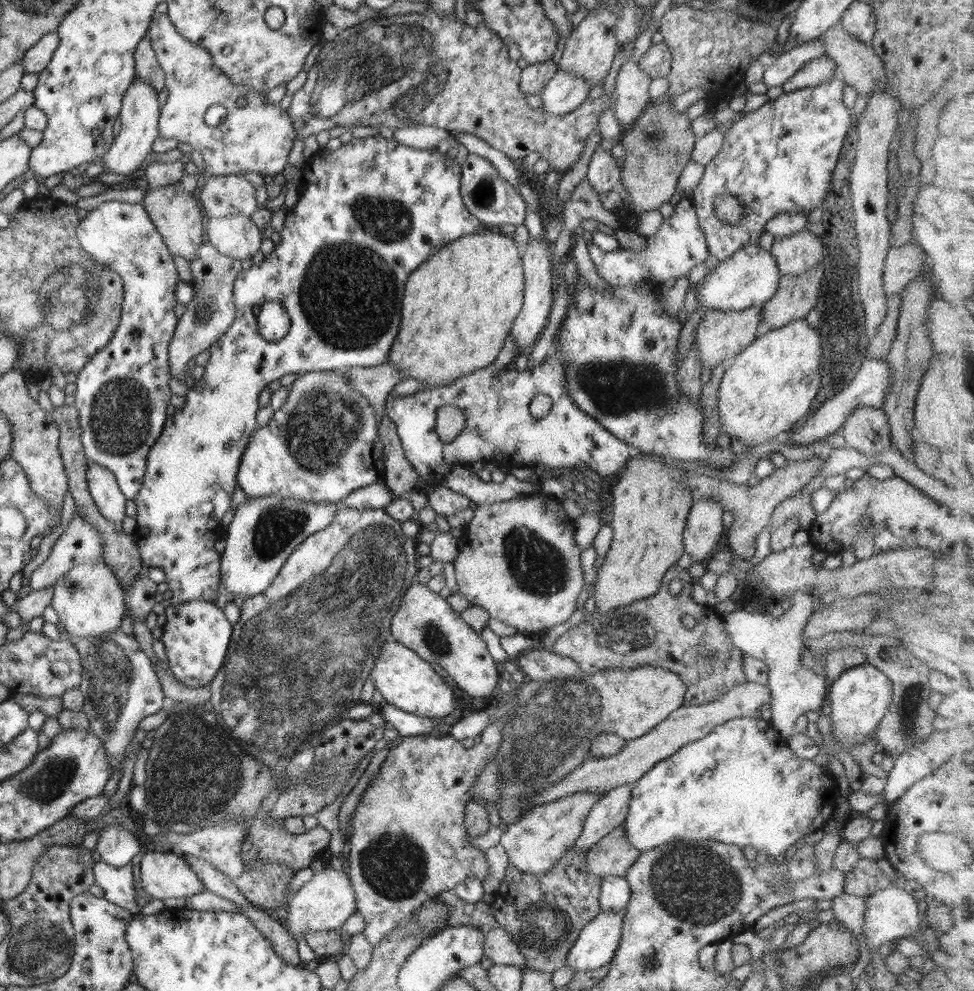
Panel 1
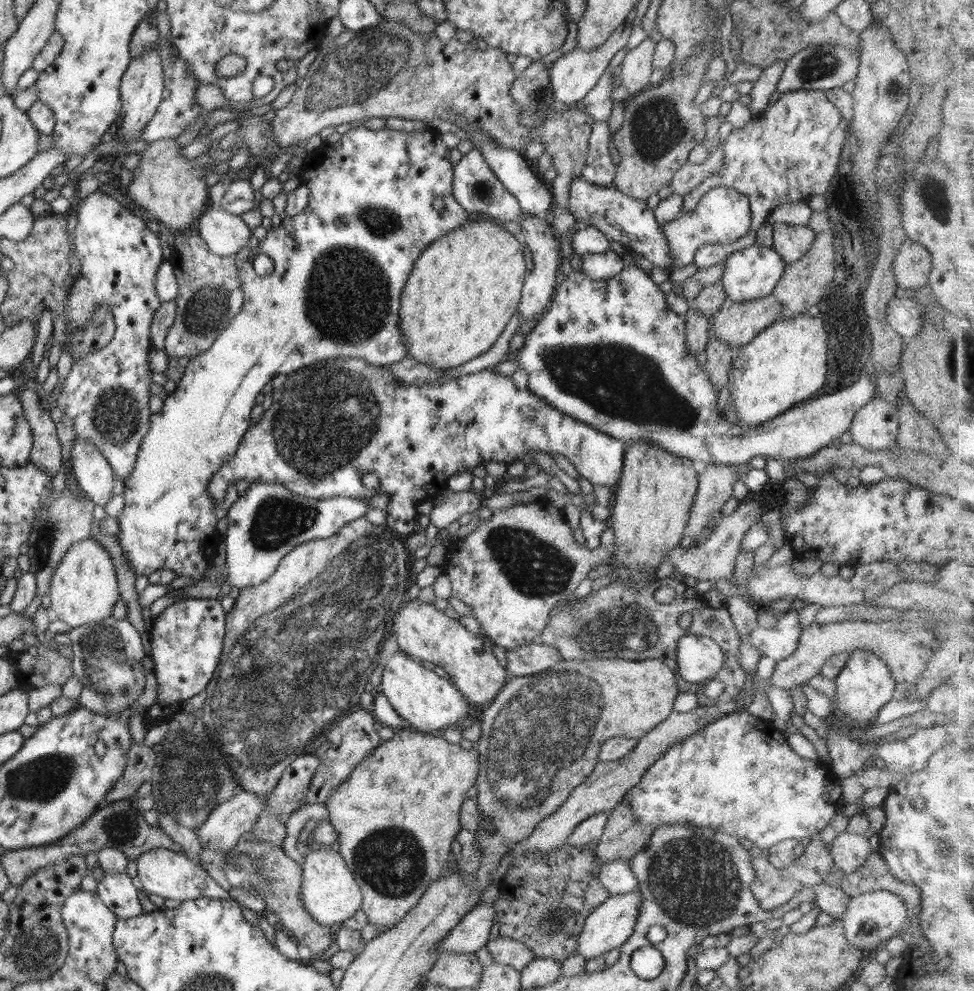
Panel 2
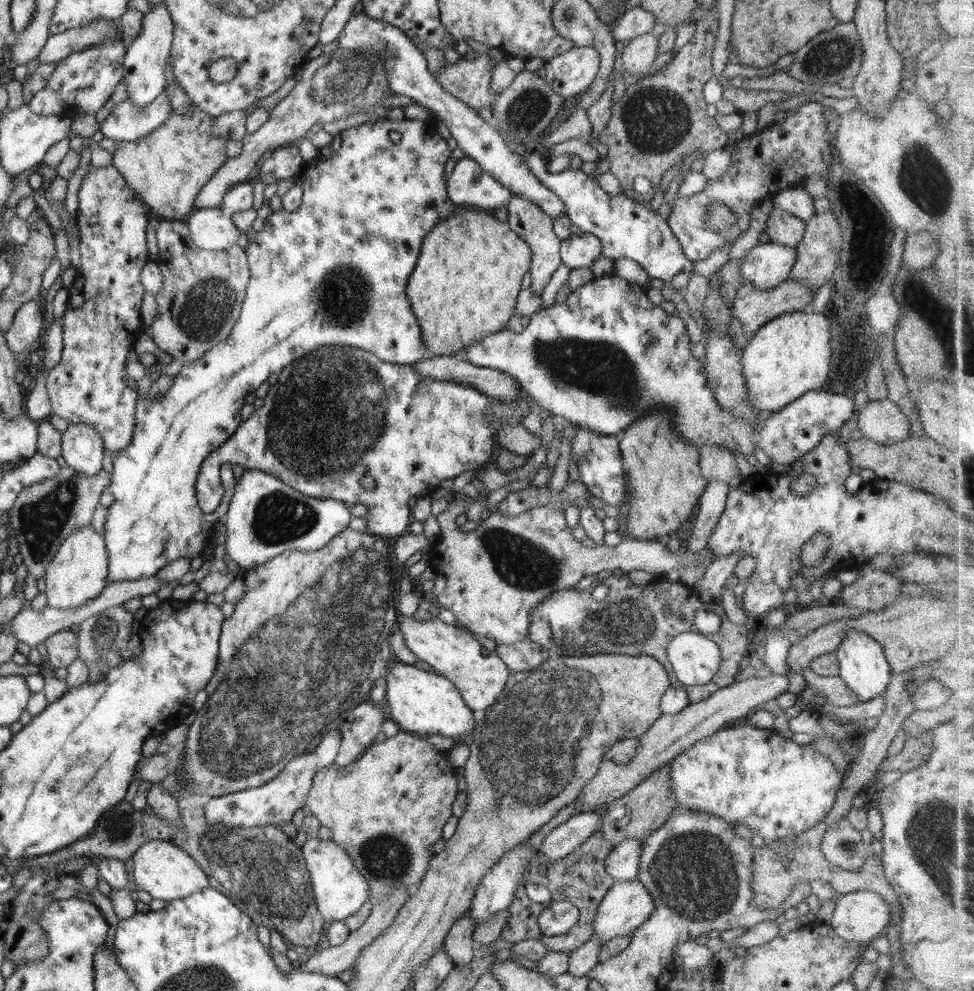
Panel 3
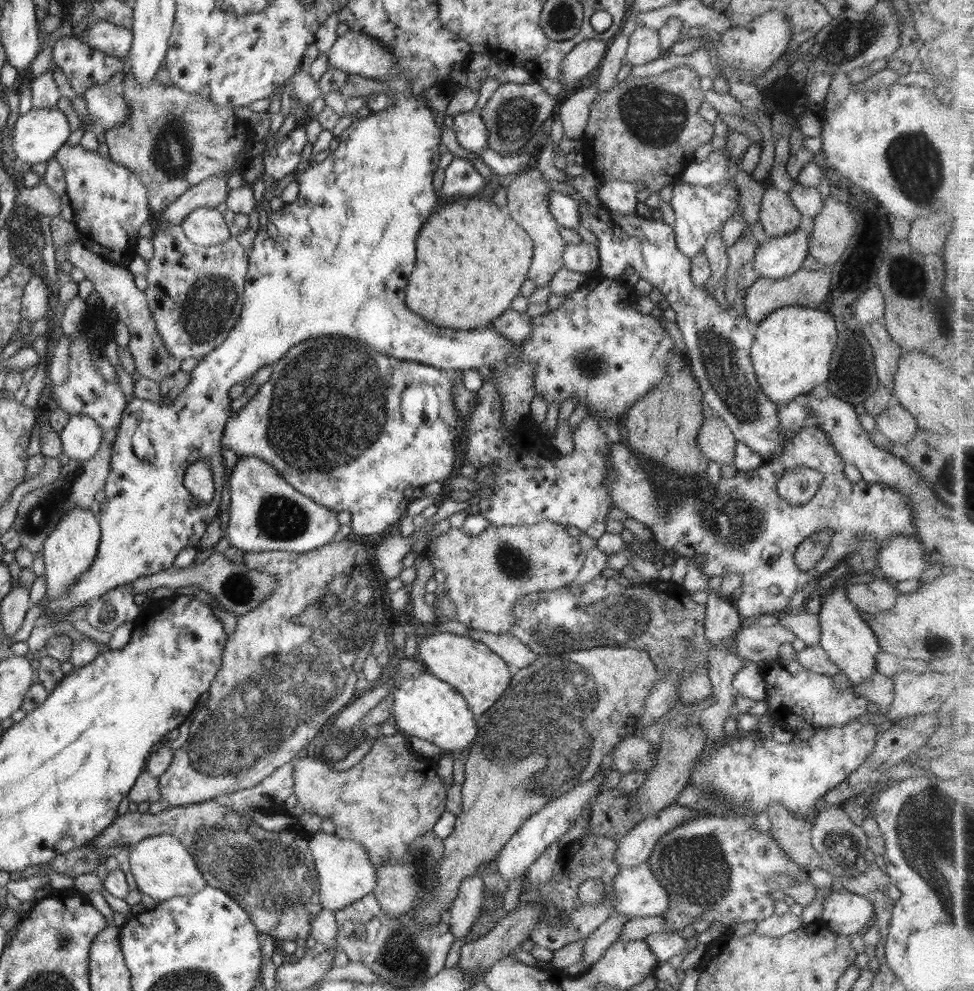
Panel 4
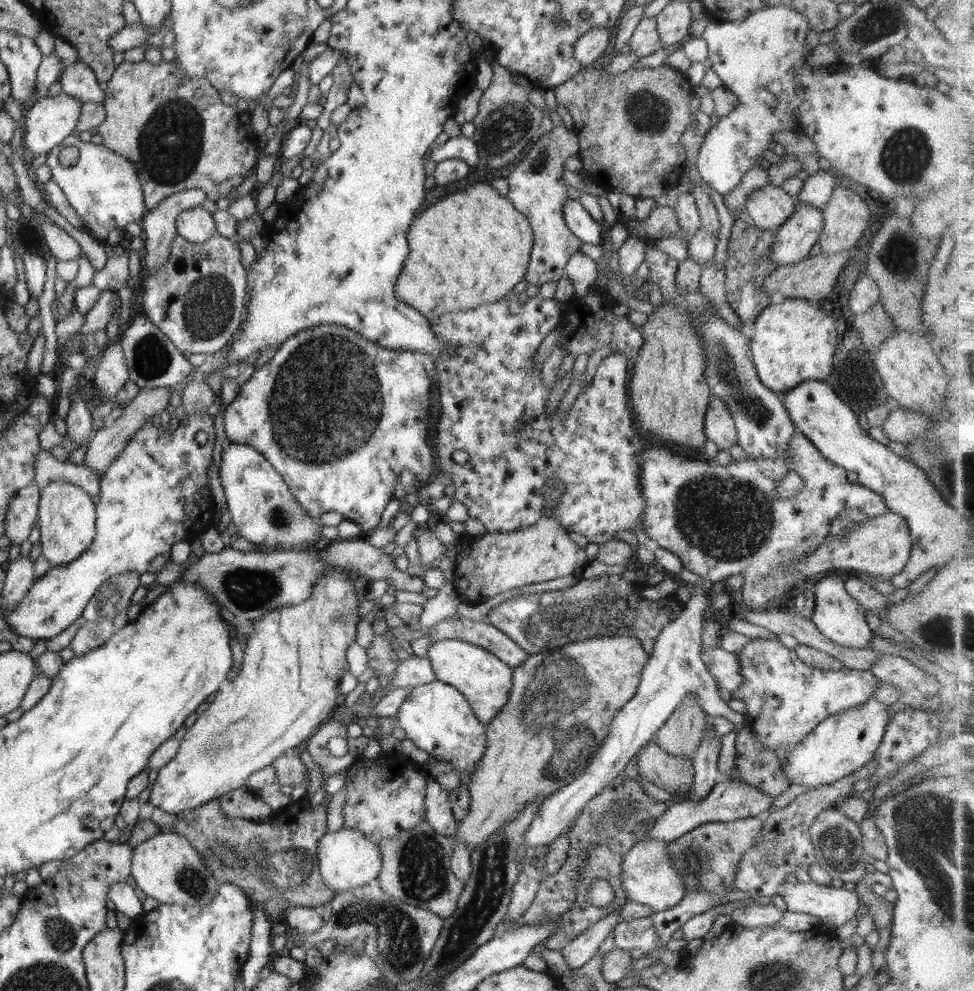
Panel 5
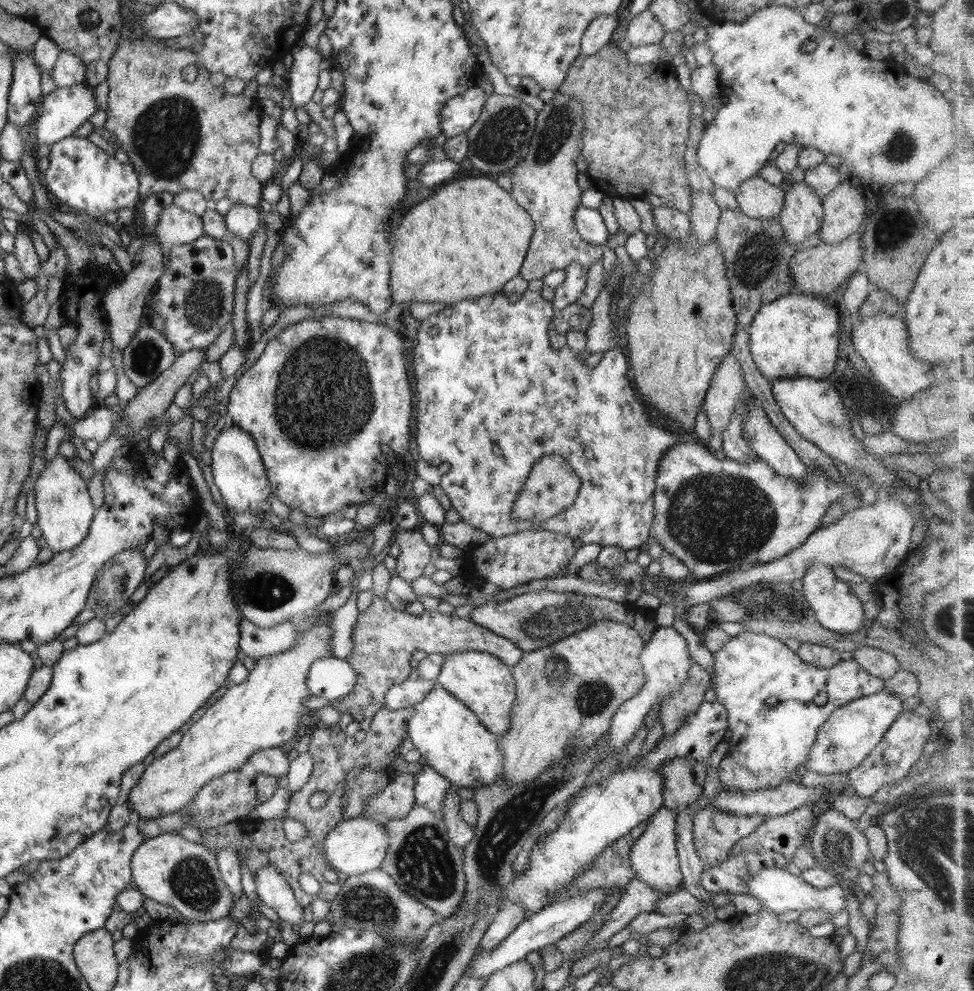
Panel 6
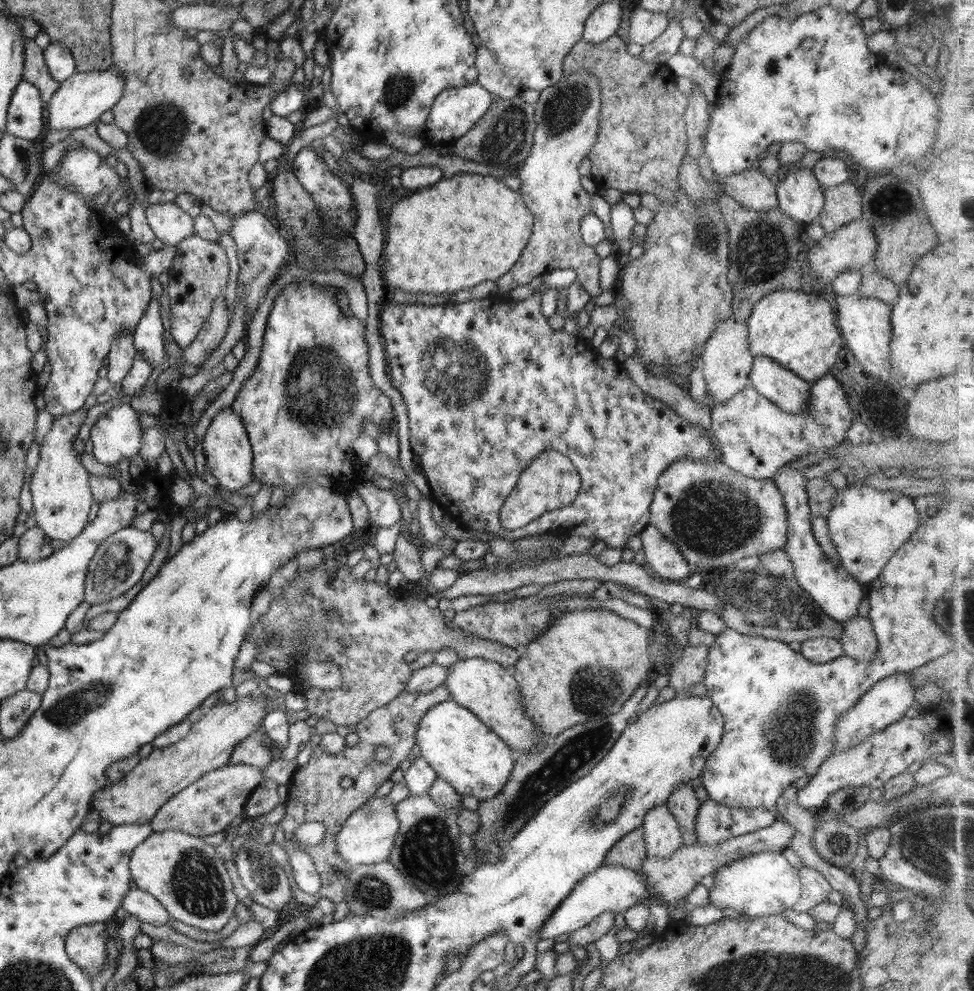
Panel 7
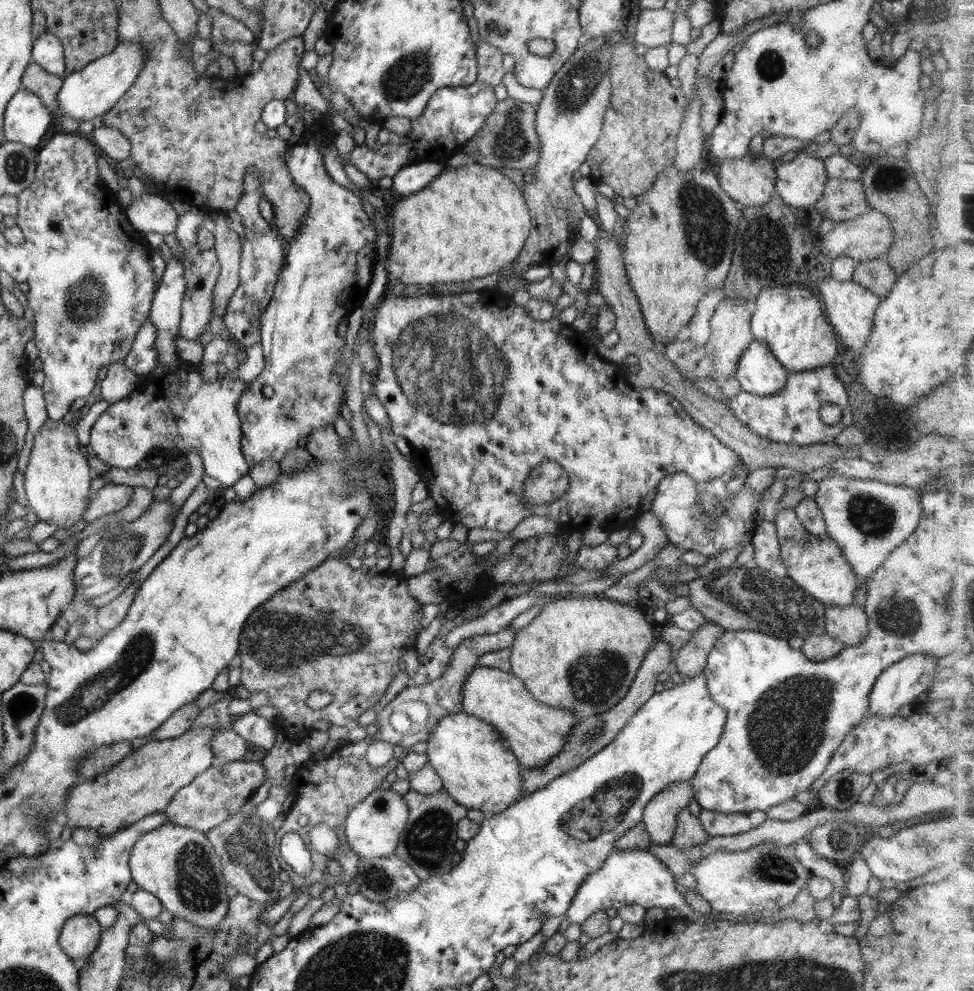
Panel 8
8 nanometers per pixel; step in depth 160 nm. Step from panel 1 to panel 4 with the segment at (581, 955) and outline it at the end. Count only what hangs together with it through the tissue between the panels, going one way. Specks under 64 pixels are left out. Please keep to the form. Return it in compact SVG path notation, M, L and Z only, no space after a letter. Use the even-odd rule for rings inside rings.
M647 862L621 869L615 876L613 887L615 912L629 920L660 916L668 910L666 889L656 880Z

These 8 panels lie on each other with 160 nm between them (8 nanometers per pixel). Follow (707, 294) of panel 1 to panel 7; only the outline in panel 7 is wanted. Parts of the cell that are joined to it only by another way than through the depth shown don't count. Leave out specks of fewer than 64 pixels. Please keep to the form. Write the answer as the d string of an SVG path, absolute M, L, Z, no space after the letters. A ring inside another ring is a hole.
M791 168L784 180L775 181L779 207L785 215L807 226L825 203L823 188L810 169Z

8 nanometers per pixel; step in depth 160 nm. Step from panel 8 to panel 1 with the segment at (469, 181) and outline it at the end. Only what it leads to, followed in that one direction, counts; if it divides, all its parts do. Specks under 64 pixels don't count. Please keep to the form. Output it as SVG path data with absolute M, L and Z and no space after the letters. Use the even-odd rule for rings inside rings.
M484 227L474 234L461 236L459 239L446 243L439 251L436 251L429 259L426 259L414 272L409 273L406 281L406 292L402 304L402 316L398 334L392 343L388 363L392 363L399 368L403 380L415 378L422 380L426 388L449 385L455 380L469 375L478 369L492 366L503 347L505 338L510 336L511 328L516 316L521 312L523 305L523 292L525 278L523 275L523 258L520 250L516 247L512 238L503 235L492 227Z

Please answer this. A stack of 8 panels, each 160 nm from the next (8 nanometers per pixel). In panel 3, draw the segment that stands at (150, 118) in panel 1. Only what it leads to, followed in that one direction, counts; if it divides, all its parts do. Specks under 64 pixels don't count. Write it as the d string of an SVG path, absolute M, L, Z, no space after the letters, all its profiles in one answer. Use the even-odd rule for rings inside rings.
M164 3L151 4L151 9L143 13L142 29L138 37L130 44L125 54L123 80L128 100L136 104L136 108L146 108L165 93L167 81L164 73L171 58L171 45L174 40L172 22L172 17Z

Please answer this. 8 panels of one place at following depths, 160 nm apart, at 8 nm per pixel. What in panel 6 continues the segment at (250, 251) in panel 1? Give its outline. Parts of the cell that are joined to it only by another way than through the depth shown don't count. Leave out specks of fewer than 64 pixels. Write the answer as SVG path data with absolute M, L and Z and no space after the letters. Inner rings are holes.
M172 204L160 213L155 226L155 237L162 249L162 270L168 268L173 245L188 244L205 234L201 216Z

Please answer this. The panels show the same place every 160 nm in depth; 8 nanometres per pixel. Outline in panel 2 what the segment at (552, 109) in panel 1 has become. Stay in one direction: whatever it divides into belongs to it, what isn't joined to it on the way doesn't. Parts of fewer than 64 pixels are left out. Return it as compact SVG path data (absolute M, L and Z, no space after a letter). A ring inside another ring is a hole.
M624 22L619 26L612 34L610 38L602 44L602 46L596 48L596 50L590 50L590 52L584 52L580 50L580 47L576 47L572 52L564 54L561 58L558 58L550 67L550 88L552 88L552 94L555 97L555 101L566 106L574 106L578 104L580 100L588 95L588 92L592 91L592 88L596 87L596 83L607 71L608 64L614 57L614 55L626 47L633 31L633 25Z

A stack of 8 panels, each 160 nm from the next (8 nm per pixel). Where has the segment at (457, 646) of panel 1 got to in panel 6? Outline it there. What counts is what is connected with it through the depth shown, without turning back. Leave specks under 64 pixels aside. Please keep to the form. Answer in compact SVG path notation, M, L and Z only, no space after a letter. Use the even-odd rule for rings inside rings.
M463 651L444 655L444 665L437 682L460 702L475 712L478 720L498 738L508 732L511 721L511 708L516 698L515 680L511 669L496 656L486 652Z

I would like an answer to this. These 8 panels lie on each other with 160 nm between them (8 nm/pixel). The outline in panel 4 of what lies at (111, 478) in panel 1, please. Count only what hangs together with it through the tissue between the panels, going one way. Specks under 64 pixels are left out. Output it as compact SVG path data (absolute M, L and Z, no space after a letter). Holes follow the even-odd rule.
M70 415L66 426L59 432L63 453L74 461L89 461L104 440L104 430L86 415Z

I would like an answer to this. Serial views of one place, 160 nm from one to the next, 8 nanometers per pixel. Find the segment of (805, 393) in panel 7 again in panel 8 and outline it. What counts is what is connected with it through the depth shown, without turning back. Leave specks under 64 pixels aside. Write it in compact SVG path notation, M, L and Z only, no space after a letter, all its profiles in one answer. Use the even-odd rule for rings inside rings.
M753 339L740 355L735 378L741 390L766 396L781 391L787 383L788 371L773 355L766 343Z

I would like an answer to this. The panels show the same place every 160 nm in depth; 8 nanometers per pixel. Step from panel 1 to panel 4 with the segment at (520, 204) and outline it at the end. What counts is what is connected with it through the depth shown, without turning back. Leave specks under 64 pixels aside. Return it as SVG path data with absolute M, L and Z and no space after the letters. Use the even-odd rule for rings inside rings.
M454 157L446 168L446 178L440 195L442 197L461 195L468 198L476 196L482 188L486 188L486 192L492 192L494 189L478 173L472 162L465 158Z

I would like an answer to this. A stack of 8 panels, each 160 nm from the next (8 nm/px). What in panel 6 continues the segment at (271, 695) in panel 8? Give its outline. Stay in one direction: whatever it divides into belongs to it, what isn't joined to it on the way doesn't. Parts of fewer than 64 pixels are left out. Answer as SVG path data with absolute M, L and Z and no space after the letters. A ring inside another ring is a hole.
M376 595L373 596L372 604L363 612L359 612L356 627L352 633L352 642L354 643L354 650L352 650L352 656L348 656L346 661L352 665L354 672L357 674L356 686L346 696L330 702L330 705L336 708L340 715L349 712L353 720L359 722L366 720L366 718L373 718L376 712L385 706L385 696L391 686L400 684L412 676L410 659L416 650L424 651L428 655L433 653L446 655L450 652L463 651L486 652L491 656L496 656L509 668L514 667L523 656L523 651L517 648L516 644L503 636L498 636L488 628L472 622L467 617L460 617L456 614L442 614L436 608L426 609L419 615L412 615L406 613L406 611L394 609L386 599Z

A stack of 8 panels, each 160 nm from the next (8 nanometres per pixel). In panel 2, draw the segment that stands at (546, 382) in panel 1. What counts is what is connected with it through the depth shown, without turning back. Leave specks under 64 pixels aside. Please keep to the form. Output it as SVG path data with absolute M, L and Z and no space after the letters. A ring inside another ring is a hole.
M326 359L318 361L310 366L299 368L296 372L287 375L285 384L282 386L282 392L274 392L273 403L263 412L262 419L254 426L250 425L239 447L236 449L236 454L228 459L219 471L216 471L209 480L207 489L210 496L220 503L224 500L226 488L230 482L236 482L240 478L245 478L250 483L253 482L271 482L281 484L289 491L295 492L300 496L308 497L309 499L328 499L332 497L346 498L372 498L375 495L373 490L366 490L360 484L360 474L364 472L373 472L380 478L380 486L377 488L379 494L387 494L389 496L388 507L385 509L388 513L385 525L392 528L396 535L402 538L410 536L413 532L419 530L418 519L419 513L417 506L422 500L435 498L442 490L446 488L446 482L450 476L460 472L472 471L476 466L482 465L489 460L494 462L505 462L509 464L515 460L527 461L528 454L544 453L562 454L566 460L569 460L579 472L582 478L586 478L592 486L608 486L610 490L614 490L619 482L623 471L624 449L627 445L623 440L618 440L556 410L551 404L548 404L543 398L536 396L533 392L526 389L517 389L512 378L508 378L503 374L497 373L493 369L484 369L480 372L462 375L457 378L452 378L448 382L444 382L442 386L432 386L431 384L416 386L402 385L401 382L395 381L391 372L387 369L388 366L369 365L364 359Z

